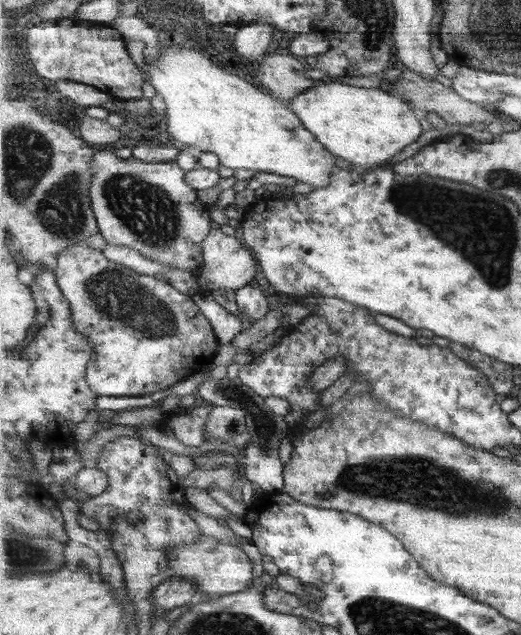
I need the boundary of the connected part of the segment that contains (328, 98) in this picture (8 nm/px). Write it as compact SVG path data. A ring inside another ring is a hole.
M323 82L300 93L289 103L301 122L328 151L357 167L380 167L387 159L415 143L423 133L420 116L405 99L383 88Z

